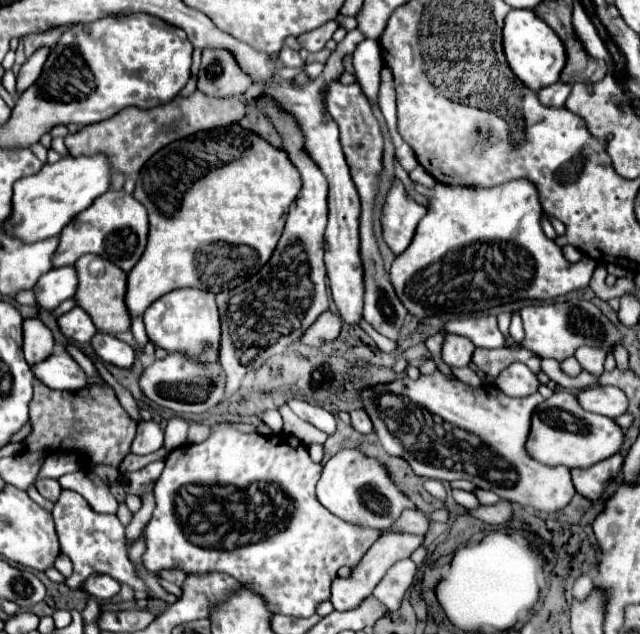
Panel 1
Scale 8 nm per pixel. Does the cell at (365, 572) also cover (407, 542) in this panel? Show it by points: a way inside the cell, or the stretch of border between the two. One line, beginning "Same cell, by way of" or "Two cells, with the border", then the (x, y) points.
Same cell, by way of (383, 549)

